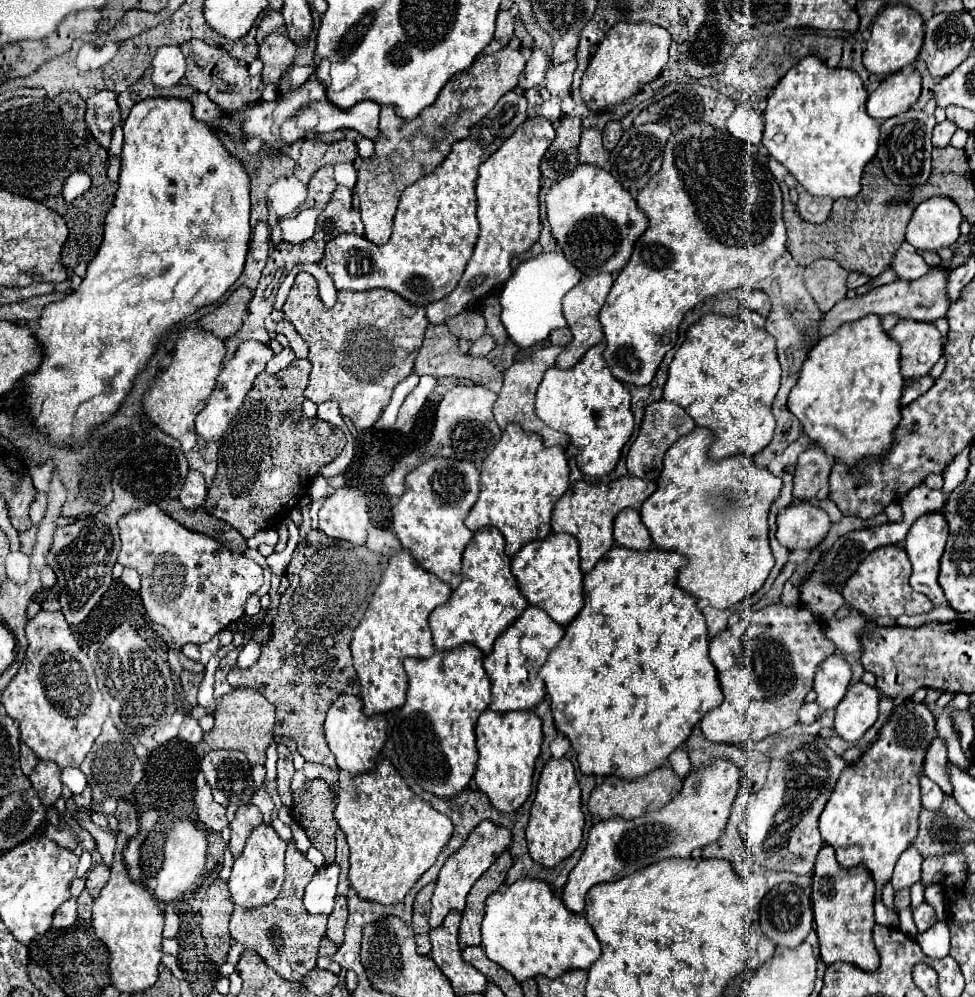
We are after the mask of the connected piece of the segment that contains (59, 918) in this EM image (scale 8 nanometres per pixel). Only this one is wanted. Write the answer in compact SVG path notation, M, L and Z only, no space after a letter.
M69 898L63 902L53 918L53 928L67 928L77 920L77 898Z

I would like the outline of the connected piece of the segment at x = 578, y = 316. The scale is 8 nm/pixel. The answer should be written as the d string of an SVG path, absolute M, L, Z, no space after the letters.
M611 274L585 276L585 278L581 278L581 282L575 288L571 288L563 296L563 316L569 324L569 330L573 332L573 340L557 356L557 364L555 364L557 368L567 370L567 368L575 366L591 346L595 346L597 342L603 342L603 330L601 330L601 324L599 324L599 310L605 304L605 298L607 298L611 286L613 286L613 276Z

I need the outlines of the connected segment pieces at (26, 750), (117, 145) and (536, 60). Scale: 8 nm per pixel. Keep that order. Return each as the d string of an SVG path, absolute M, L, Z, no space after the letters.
M21 744L21 770L23 770L25 776L29 776L33 772L37 762L39 762L39 758L35 756L35 752L29 746Z
M117 126L115 130L113 130L113 140L111 140L111 146L109 146L109 152L113 154L113 156L121 156L121 148L123 148L123 128L121 126Z
M535 48L535 50L531 52L529 60L527 60L525 70L521 72L519 86L521 86L523 90L529 90L529 88L533 88L533 86L539 86L539 84L543 82L543 78L545 78L547 68L549 68L549 58L547 58L547 54L545 54L543 50Z

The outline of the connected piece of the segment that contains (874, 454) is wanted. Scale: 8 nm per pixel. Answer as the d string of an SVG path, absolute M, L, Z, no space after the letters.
M871 314L843 324L839 332L809 348L797 384L789 394L787 408L799 420L803 434L849 470L867 458L881 460L893 444L905 384L899 370L899 352L901 348L881 328L879 316Z

